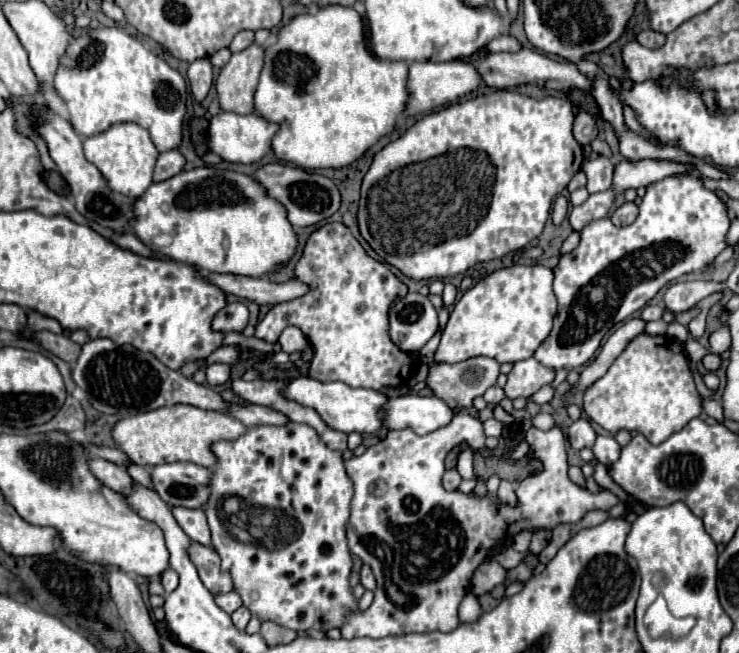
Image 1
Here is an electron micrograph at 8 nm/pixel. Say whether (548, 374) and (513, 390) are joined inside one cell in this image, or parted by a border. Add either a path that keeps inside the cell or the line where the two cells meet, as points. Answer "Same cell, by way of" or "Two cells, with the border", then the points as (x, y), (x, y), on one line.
Same cell, by way of (530, 379)

